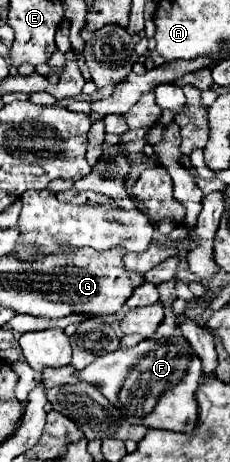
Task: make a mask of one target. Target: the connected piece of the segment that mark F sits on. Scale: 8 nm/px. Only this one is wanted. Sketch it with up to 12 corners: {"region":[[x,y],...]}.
{"region":[[181,335],[97,357],[79,381],[135,425],[189,433],[201,361]]}

